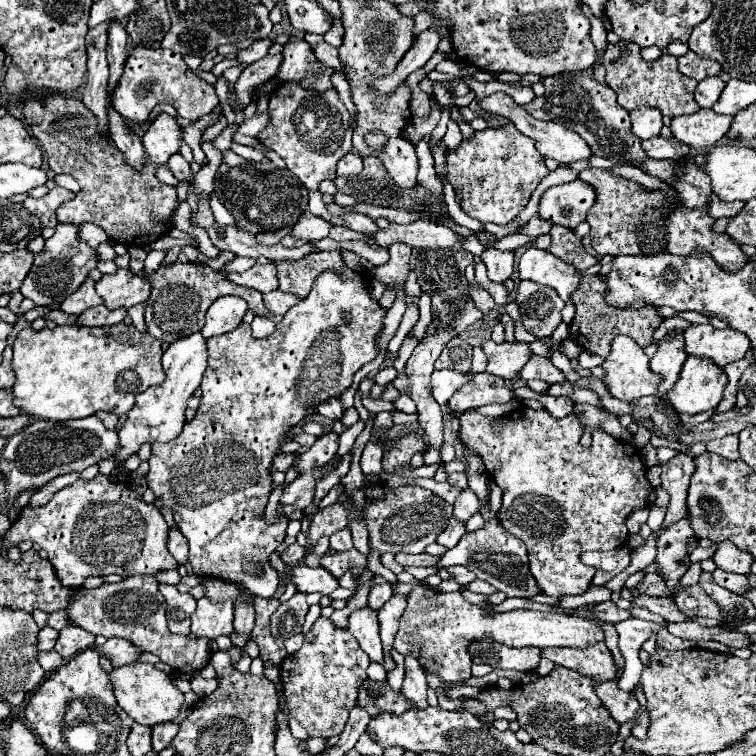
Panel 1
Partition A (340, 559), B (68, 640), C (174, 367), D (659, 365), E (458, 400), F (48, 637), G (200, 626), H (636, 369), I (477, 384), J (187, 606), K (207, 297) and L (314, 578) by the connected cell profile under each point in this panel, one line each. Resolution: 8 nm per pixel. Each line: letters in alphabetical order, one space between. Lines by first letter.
A
B
C
D
E I
F
G
H
J
K
L

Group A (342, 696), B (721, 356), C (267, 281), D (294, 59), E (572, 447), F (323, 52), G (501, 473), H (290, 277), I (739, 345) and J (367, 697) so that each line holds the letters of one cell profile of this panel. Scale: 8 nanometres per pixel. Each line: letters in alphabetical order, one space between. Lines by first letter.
A
B I
C
D
E G
F
H
J

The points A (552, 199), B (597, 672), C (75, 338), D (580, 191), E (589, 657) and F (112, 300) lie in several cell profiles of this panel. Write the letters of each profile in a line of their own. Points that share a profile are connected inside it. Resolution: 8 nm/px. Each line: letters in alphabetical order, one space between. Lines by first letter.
A D
B E
C
F

